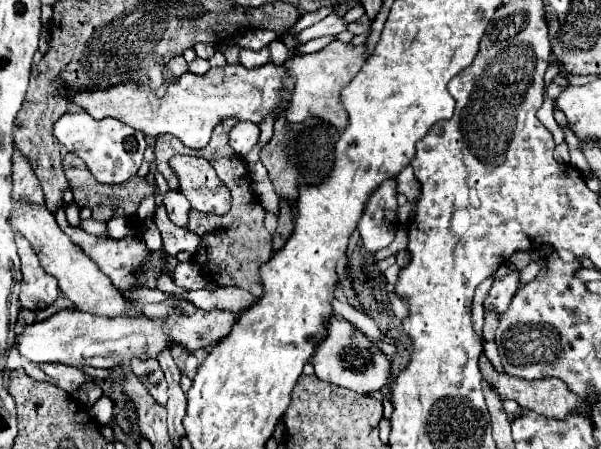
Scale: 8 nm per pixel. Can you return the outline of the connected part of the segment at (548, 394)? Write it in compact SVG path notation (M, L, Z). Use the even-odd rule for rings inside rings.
M484 354L480 358L480 370L482 370L482 378L494 388L494 392L502 400L516 400L520 404L520 408L534 410L534 412L538 412L542 416L564 418L572 410L578 410L582 406L582 400L574 392L566 390L566 384L558 382L558 378L544 378L544 380L538 380L538 382L526 382L524 378L514 378L514 376L506 374L506 372L498 372Z

